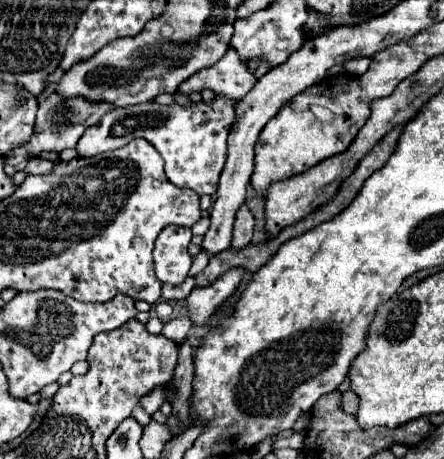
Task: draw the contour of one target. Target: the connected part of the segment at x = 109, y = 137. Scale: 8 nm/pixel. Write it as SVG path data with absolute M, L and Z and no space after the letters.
M214 96L210 104L192 102L190 106L170 104L160 106L156 102L144 102L128 106L128 110L112 110L98 124L90 126L80 142L78 152L84 158L118 150L134 138L148 140L166 162L166 176L178 188L190 188L198 194L214 196L218 190L218 178L226 162L226 138L236 120L236 100L226 96Z

